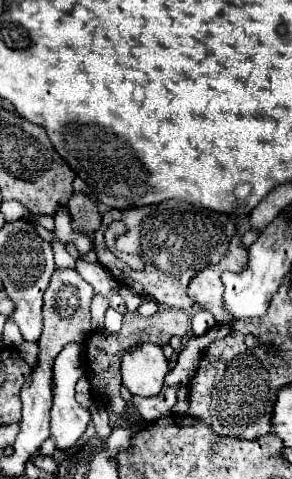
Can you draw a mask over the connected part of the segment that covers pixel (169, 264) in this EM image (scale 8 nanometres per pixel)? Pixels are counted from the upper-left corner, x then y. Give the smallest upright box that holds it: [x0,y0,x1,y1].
[95,200,237,310]

